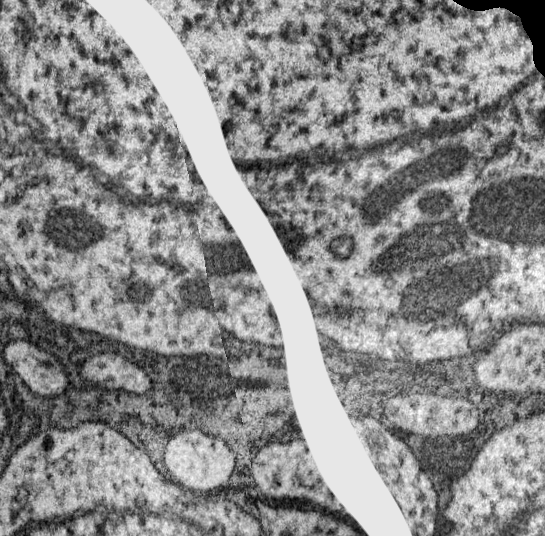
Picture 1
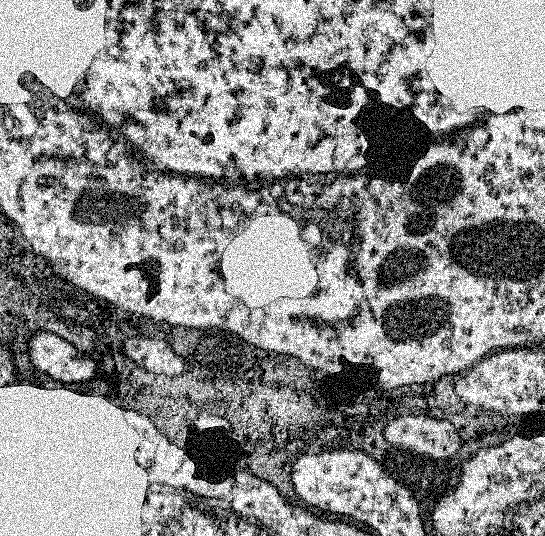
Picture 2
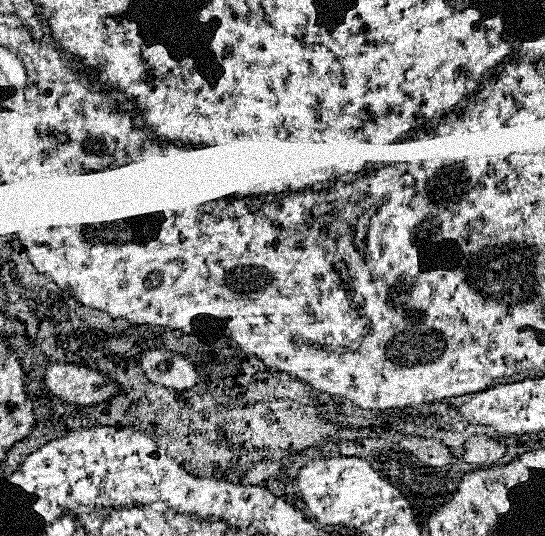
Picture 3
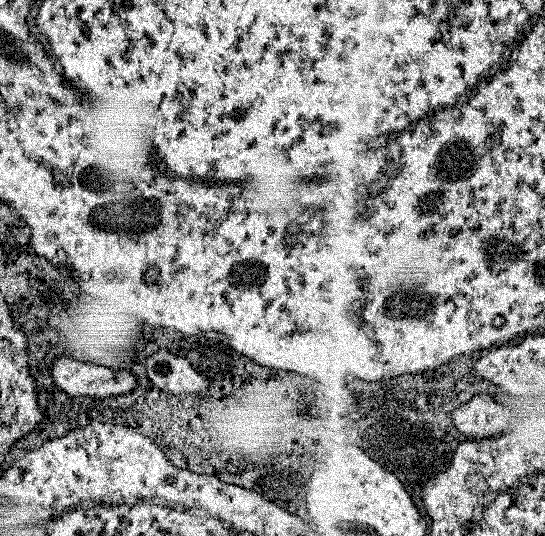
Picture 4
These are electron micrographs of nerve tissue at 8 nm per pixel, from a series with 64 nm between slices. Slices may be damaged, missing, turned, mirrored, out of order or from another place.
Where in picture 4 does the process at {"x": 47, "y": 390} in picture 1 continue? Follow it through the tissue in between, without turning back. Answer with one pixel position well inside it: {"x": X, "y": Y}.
{"x": 78, "y": 378}

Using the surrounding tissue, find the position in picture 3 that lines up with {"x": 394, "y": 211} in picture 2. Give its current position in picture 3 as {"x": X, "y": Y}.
{"x": 395, "y": 225}

